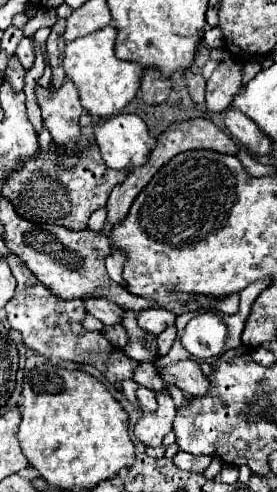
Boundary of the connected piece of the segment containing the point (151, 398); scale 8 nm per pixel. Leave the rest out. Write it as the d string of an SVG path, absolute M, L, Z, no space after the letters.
M138 385L136 397L138 397L138 401L140 401L140 405L142 405L144 411L156 411L156 393L152 389Z

